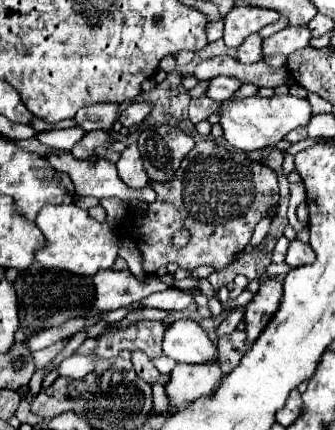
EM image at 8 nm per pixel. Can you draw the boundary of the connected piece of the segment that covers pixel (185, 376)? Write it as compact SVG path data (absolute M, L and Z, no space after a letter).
M175 366L171 372L171 380L165 384L165 392L169 398L171 412L183 408L185 404L195 402L201 396L211 396L223 372L219 366Z

